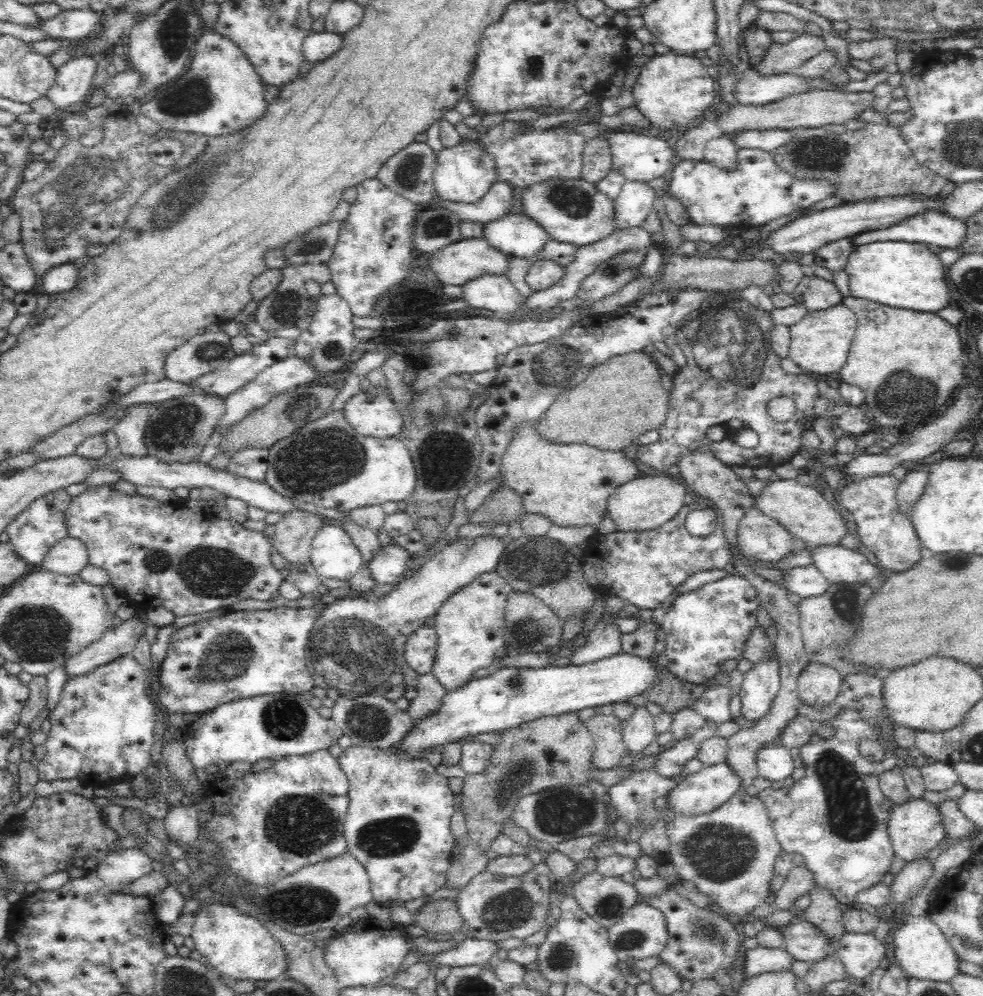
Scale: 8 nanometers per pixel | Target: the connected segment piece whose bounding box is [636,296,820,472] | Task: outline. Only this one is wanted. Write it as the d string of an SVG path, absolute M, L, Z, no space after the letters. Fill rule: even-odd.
M728 296L727 302L720 302L720 306L712 306L693 321L685 322L676 333L676 343L683 351L686 364L673 375L673 389L669 393L669 409L666 420L662 423L659 438L652 444L637 445L636 455L640 462L666 472L673 464L684 458L687 454L696 451L699 446L708 444L712 454L724 464L729 466L749 466L756 468L761 466L775 466L789 462L797 454L802 446L802 432L806 416L812 414L814 401L820 397L820 391L816 385L817 377L806 372L799 375L788 374L782 369L781 358L769 347L768 330L774 326L772 315L762 309L758 309L739 298ZM785 396L795 402L795 413L786 422L776 422L768 414L768 401L771 398ZM732 418L742 420L744 426L751 428L758 434L759 443L756 447L745 449L732 438L727 437L718 442L710 441L706 437L706 430L715 424L728 423Z

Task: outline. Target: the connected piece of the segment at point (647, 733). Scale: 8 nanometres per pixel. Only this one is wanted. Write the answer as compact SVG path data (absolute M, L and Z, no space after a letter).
M646 707L637 708L634 715L625 722L623 737L629 758L641 756L644 749L656 740L654 716Z

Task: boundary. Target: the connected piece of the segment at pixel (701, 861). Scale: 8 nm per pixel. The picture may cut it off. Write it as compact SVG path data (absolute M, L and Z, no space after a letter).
M736 792L722 806L707 814L696 817L674 816L675 818L666 823L666 835L669 840L668 858L679 874L680 884L692 882L702 894L711 897L716 909L734 920L742 919L771 898L769 886L773 868L782 850L773 832L765 804L756 795Z

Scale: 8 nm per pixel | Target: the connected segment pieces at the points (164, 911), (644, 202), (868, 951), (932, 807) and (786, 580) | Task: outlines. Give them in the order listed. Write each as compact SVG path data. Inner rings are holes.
M168 883L162 892L151 897L154 914L162 929L174 924L183 914L185 899L184 891L172 883Z
M626 181L620 194L613 201L616 230L642 226L648 215L653 212L653 204L658 198L647 182Z
M846 933L838 942L837 956L845 967L848 979L860 980L879 968L885 958L887 944L874 937L874 933Z
M910 799L902 804L893 804L891 808L890 820L888 820L888 837L890 837L892 848L896 856L900 856L906 863L912 860L918 860L940 841L948 836L942 825L942 815L934 803L925 799Z
M814 563L784 571L785 577L778 582L778 585L786 589L786 592L798 594L802 599L820 596L830 586L830 582L824 578L824 575L814 566Z

